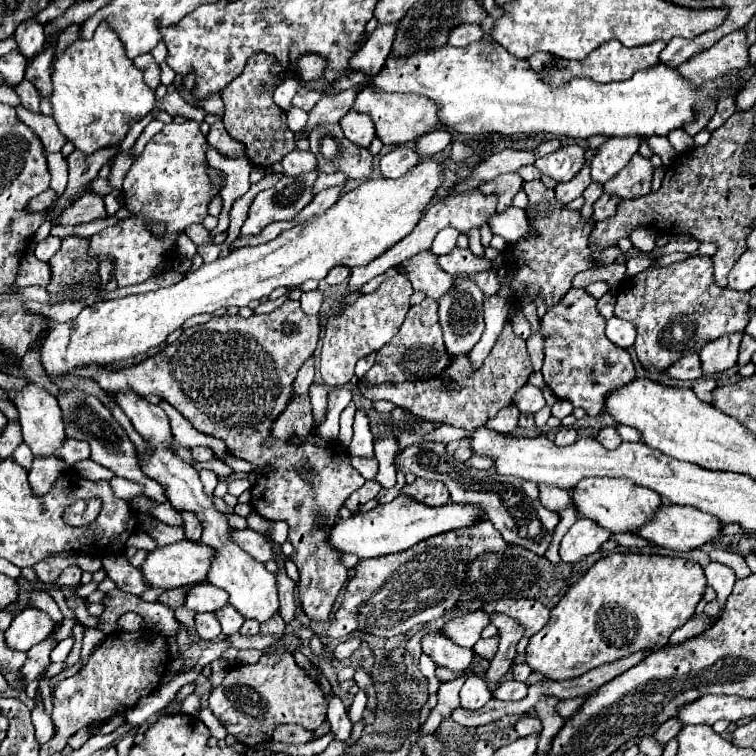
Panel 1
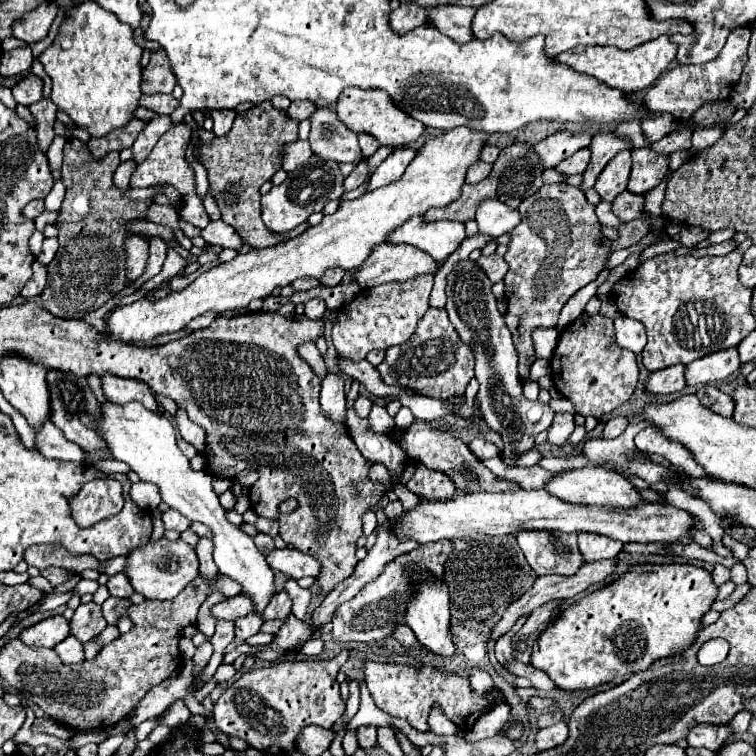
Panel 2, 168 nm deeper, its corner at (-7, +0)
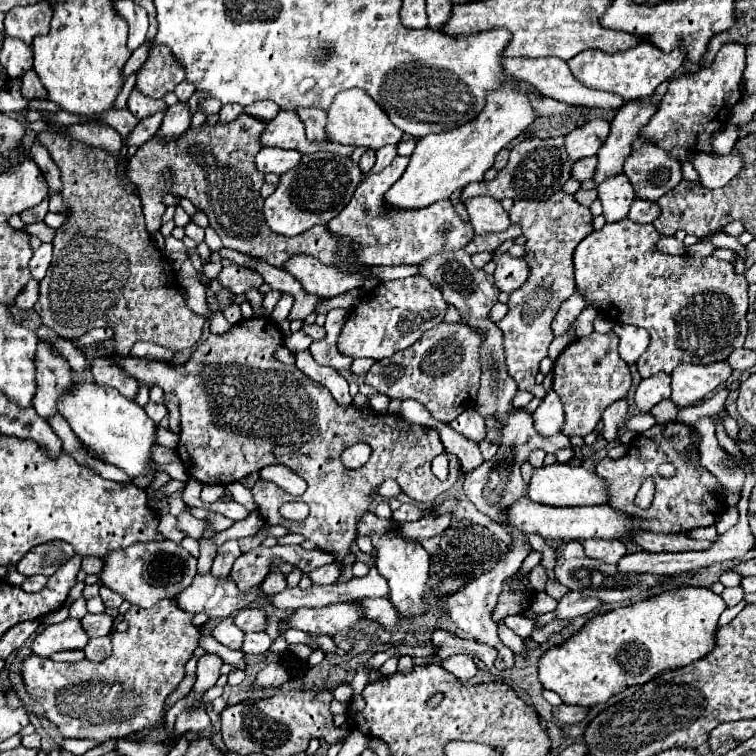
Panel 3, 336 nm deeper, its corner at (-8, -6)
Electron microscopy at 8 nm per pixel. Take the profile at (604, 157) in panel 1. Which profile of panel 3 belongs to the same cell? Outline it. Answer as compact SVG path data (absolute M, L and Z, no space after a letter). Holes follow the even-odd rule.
M620 173L598 185L598 199L602 201L606 221L620 221L626 217L630 203L634 201L634 189L628 177Z

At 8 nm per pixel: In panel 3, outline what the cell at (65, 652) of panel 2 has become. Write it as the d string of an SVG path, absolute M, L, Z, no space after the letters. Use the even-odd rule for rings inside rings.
M72 649L72 651L58 651L52 655L54 661L68 661L68 663L76 663L84 659L84 651L82 649Z

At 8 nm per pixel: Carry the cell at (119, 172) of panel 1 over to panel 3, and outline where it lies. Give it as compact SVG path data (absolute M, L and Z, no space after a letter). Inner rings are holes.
M178 103L174 107L168 107L164 113L164 121L156 133L156 137L160 137L160 141L172 141L172 137L184 133L190 127L190 111L188 111L188 103Z

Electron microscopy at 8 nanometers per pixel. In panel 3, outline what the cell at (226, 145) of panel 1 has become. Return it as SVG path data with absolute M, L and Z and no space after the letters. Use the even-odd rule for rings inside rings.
M224 105L220 109L220 123L228 123L228 121L234 121L238 115L242 115L244 109L240 105Z

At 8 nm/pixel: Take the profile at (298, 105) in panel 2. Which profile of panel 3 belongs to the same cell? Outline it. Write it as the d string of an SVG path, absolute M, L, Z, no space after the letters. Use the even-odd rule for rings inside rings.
M280 111L266 127L260 137L264 147L282 147L282 149L298 149L300 153L327 151L350 157L355 146L333 142L308 143L304 135L304 125L300 125L300 117L294 111Z

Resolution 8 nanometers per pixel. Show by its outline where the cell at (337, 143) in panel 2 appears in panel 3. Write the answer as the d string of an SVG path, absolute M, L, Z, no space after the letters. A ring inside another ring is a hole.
M296 109L300 119L306 125L306 137L312 143L324 143L328 141L326 135L326 111L322 109Z

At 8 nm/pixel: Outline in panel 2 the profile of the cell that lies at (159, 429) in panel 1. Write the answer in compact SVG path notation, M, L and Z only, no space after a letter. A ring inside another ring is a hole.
M103 375L101 377L101 387L107 399L113 403L129 403L129 401L139 401L143 403L149 411L157 413L157 401L153 397L153 391L147 387L147 383L137 381L137 379L123 379L115 375Z

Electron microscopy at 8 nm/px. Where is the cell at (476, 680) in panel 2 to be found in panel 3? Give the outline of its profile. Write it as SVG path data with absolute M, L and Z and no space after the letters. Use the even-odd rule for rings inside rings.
M454 655L454 657L446 659L444 665L446 665L448 671L454 671L454 675L456 675L458 679L462 679L462 681L472 679L472 677L476 675L476 671L478 671L474 659L468 657L468 655Z

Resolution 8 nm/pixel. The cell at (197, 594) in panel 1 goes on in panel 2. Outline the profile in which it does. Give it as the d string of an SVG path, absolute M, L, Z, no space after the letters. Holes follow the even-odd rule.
M237 595L237 597L229 597L223 603L217 603L213 607L213 617L217 619L239 619L245 617L253 611L253 601L247 595Z

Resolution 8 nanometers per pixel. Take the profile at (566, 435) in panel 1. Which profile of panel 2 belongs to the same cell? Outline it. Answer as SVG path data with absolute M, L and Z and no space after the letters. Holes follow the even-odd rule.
M555 413L553 423L549 427L549 435L547 441L553 445L563 445L565 439L573 433L575 423L573 423L573 415L571 413Z

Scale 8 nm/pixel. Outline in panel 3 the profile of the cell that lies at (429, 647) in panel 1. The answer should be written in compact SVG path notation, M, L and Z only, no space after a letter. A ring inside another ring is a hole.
M370 535L372 537L372 545L376 547L376 569L380 571L382 577L388 579L390 585L390 601L394 605L394 609L398 611L398 615L406 621L418 619L422 615L428 613L430 609L430 601L426 595L432 593L432 587L428 585L430 579L430 555L426 553L426 549L416 543L416 541L406 541L398 535Z

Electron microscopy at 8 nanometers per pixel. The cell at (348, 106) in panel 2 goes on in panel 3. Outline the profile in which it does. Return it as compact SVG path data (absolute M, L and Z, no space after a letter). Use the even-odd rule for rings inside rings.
M362 89L340 91L334 97L334 103L328 109L326 133L328 133L330 141L334 141L334 143L344 141L342 145L356 145L356 147L360 145L360 147L370 147L374 151L382 149L386 145L398 145L404 135L404 131L396 129L396 125L392 125L388 121L388 115Z

